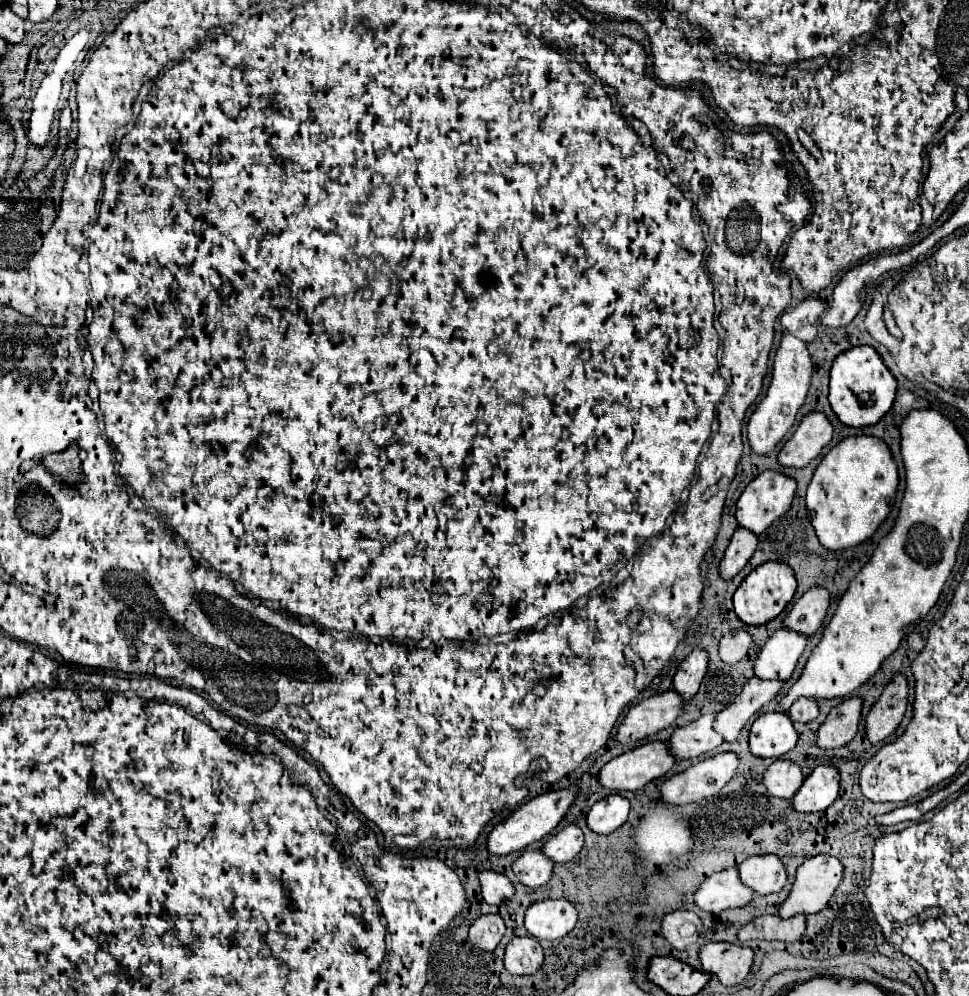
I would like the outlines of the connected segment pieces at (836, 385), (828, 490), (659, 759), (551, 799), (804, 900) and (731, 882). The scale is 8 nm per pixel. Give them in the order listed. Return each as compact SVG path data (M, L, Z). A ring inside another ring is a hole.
M871 346L849 348L833 360L829 376L829 404L845 426L863 428L877 424L889 412L895 400L895 390L897 380L885 368L881 356Z
M849 436L843 438L835 448L831 448L819 466L815 468L815 474L809 482L805 504L811 514L811 524L815 528L815 534L819 542L827 550L845 550L851 546L857 546L871 538L879 524L887 518L891 510L891 500L895 496L899 484L899 474L897 474L897 464L887 448L887 444L881 438L873 436Z
M649 742L607 762L597 780L607 790L639 790L655 778L665 776L675 764L663 742Z
M569 786L565 790L545 792L541 796L535 796L533 800L525 802L507 820L493 826L493 830L487 836L487 850L491 854L497 854L497 856L505 856L505 854L511 854L511 852L517 852L517 850L525 850L529 844L547 836L561 822L561 818L565 816L569 806L573 804L575 796L577 796L577 786Z
M817 854L807 858L795 874L793 888L779 906L777 916L791 918L795 914L815 914L827 908L829 898L843 878L843 864L829 856Z
M727 868L709 876L697 888L693 898L701 910L723 912L727 908L743 908L747 902L751 902L753 892L739 884L737 868Z

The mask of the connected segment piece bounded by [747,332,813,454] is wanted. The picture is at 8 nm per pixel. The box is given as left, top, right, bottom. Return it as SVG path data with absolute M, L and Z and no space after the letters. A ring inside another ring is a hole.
M783 334L779 350L775 354L775 362L773 362L773 376L771 376L771 384L767 390L767 396L757 404L755 412L751 414L749 422L747 422L747 440L753 452L757 454L769 454L777 442L789 432L789 428L795 422L797 410L803 406L809 384L811 384L811 372L813 372L813 364L807 352L807 344L791 334Z

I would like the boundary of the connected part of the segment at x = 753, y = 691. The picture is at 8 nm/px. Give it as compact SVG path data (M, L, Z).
M751 678L745 686L743 692L737 696L737 700L727 706L725 710L715 714L713 730L721 734L727 742L733 742L741 728L765 706L769 704L777 692L781 690L783 682L769 682L769 680L755 680Z

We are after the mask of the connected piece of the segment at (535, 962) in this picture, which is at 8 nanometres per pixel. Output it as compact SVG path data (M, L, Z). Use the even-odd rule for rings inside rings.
M525 936L513 938L505 948L505 968L509 974L533 974L543 964L543 948L539 940Z

